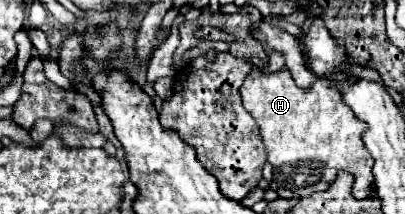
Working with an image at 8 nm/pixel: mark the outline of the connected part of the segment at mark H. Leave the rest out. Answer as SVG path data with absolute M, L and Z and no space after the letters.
M254 67L241 86L241 98L243 108L255 118L261 130L267 162L275 168L275 184L291 190L297 196L309 196L314 192L326 190L328 187L325 186L329 186L335 180L337 172L343 169L355 178L353 196L367 198L373 194L373 158L369 156L369 150L361 140L365 124L357 120L353 110L341 100L341 94L329 84L327 78L319 78L311 88L301 90L285 68L275 74L264 74L260 68Z

